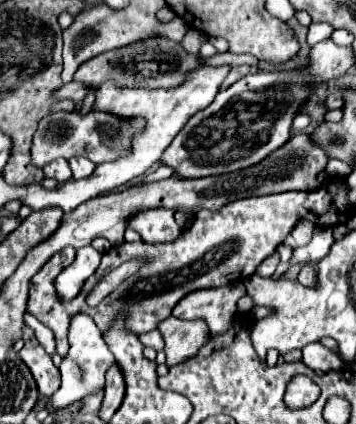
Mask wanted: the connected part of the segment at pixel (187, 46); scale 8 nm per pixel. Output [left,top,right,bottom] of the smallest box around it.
[181,28,207,54]

